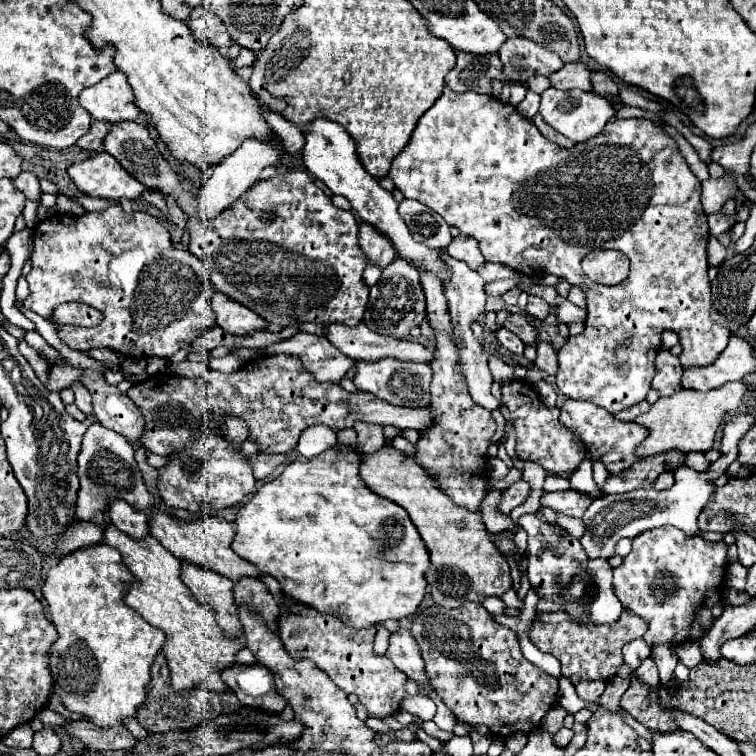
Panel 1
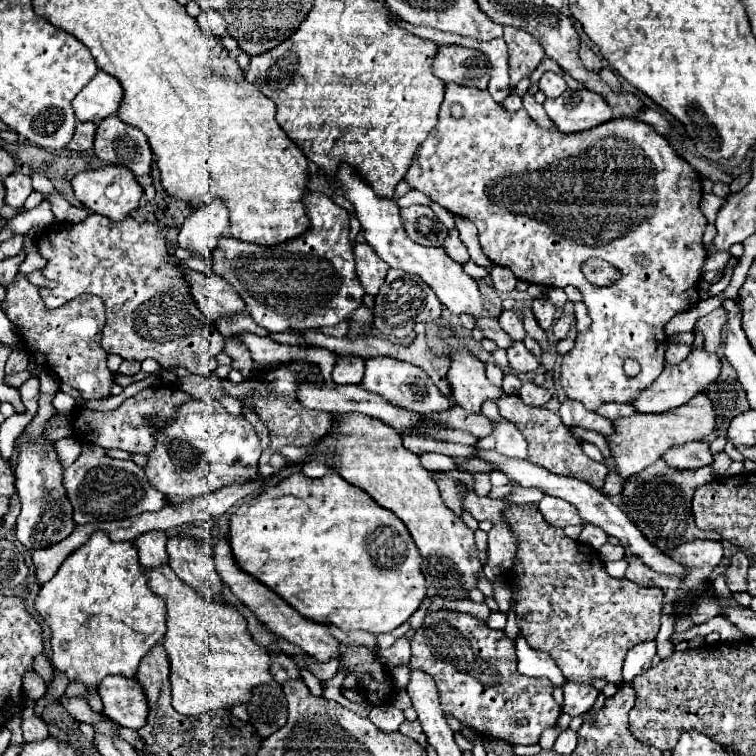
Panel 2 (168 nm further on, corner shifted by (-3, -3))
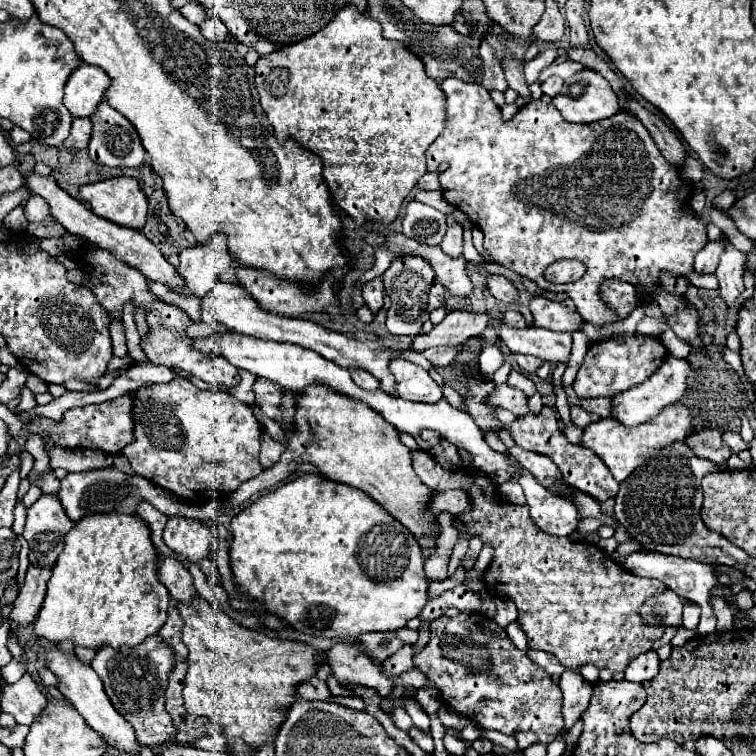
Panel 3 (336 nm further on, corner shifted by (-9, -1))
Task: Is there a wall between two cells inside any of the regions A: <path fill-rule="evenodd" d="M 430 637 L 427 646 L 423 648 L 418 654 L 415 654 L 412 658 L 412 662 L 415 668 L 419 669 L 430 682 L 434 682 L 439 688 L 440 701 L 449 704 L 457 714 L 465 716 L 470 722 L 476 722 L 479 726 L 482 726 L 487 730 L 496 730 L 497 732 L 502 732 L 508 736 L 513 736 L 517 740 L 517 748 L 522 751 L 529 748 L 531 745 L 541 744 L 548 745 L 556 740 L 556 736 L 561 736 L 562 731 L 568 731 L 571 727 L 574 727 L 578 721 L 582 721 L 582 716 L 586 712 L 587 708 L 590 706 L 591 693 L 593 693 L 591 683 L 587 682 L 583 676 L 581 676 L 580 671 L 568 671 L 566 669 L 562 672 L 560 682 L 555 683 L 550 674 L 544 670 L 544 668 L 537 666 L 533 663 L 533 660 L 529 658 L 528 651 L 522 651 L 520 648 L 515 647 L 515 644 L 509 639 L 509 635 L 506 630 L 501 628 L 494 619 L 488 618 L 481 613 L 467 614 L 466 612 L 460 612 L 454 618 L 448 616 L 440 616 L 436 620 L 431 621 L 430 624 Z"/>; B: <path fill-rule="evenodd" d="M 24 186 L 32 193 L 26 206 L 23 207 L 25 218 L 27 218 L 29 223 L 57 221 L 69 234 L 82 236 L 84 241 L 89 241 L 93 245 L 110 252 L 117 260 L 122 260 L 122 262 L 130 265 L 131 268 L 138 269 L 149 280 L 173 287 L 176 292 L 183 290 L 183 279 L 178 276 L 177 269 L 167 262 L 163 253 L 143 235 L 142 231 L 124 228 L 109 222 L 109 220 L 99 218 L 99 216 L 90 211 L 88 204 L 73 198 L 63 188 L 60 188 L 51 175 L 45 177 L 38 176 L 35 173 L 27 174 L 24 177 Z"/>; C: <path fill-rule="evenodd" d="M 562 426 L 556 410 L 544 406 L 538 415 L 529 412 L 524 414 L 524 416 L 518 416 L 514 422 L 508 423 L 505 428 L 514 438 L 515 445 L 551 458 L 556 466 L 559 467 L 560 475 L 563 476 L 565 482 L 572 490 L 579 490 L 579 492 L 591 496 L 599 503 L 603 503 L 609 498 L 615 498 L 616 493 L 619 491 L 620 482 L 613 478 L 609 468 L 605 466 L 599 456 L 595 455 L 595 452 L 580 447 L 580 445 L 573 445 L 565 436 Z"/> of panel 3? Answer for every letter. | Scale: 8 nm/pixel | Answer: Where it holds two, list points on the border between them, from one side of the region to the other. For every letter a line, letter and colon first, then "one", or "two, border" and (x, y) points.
A: two, border (558, 683), (561, 693), (563, 727), (565, 729)
B: two, border (32, 195), (38, 195), (46, 203), (48, 212), (54, 220)
C: one

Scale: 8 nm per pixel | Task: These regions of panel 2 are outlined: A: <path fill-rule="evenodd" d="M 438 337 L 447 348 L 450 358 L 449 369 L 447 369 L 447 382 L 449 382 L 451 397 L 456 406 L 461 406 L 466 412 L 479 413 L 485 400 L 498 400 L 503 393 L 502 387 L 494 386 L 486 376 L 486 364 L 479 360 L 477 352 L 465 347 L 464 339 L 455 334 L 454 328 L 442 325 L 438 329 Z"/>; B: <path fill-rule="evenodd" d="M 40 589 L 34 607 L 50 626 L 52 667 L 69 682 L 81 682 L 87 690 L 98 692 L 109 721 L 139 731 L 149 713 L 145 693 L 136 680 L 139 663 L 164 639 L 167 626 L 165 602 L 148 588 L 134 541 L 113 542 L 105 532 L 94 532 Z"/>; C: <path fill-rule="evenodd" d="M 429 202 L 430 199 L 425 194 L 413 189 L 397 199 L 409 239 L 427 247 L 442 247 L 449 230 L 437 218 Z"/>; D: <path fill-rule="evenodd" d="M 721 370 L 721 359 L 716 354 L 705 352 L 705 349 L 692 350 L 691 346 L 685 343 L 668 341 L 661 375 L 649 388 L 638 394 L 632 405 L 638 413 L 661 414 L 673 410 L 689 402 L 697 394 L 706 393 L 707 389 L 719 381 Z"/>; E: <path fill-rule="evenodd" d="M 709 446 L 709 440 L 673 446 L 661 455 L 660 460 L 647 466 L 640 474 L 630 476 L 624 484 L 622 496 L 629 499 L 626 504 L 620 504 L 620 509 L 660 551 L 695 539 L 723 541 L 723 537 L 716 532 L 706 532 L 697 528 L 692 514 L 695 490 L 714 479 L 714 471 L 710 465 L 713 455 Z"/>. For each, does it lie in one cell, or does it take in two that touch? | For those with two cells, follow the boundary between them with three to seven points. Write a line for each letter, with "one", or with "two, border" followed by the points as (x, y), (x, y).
A: one
B: two, border (135, 679), (110, 674), (100, 682), (98, 691)
C: two, border (428, 205), (413, 204), (400, 209)
D: two, border (692, 351), (680, 362), (674, 365), (664, 365)
E: two, border (660, 460), (679, 470), (696, 469), (702, 465), (709, 465)

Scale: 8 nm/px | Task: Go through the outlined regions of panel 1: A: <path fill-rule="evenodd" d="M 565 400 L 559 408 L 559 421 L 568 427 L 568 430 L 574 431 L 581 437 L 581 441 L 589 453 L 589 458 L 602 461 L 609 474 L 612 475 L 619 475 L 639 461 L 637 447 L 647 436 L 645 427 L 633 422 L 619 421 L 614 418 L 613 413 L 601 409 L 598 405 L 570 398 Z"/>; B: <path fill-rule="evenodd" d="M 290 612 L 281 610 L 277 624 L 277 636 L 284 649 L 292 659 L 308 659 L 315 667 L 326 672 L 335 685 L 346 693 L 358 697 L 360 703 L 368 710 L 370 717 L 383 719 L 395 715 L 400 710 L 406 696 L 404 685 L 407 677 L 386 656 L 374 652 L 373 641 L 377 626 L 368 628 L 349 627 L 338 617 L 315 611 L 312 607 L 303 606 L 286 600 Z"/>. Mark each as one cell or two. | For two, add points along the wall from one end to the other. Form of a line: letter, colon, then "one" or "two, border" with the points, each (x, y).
A: one
B: one

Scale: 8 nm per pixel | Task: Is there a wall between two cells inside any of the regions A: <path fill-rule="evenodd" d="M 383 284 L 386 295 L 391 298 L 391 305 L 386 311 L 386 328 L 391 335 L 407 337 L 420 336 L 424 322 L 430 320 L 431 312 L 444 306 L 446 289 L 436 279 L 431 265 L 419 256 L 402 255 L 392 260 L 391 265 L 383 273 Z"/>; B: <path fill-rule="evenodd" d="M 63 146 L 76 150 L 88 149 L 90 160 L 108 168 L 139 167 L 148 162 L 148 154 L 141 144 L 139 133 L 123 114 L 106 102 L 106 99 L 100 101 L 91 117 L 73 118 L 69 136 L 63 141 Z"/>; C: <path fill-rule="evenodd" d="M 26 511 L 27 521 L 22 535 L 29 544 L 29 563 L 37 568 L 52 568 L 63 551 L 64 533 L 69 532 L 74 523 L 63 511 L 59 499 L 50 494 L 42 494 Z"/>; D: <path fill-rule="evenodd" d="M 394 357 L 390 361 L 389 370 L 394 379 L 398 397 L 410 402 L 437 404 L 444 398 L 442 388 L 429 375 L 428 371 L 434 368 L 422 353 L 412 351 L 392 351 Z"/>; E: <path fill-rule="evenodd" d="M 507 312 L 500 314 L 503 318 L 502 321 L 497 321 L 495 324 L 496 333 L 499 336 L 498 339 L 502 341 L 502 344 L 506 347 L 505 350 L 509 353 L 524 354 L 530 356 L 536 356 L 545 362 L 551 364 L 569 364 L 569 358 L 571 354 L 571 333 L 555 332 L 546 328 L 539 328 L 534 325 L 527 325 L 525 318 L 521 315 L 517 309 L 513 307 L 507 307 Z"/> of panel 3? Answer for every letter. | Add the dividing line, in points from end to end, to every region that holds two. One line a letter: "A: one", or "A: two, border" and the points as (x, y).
A: one
B: two, border (90, 117), (92, 129), (88, 139), (88, 148)
C: one
D: two, border (394, 357), (404, 357), (428, 370)
E: two, border (502, 320), (512, 327), (521, 328), (528, 326)

